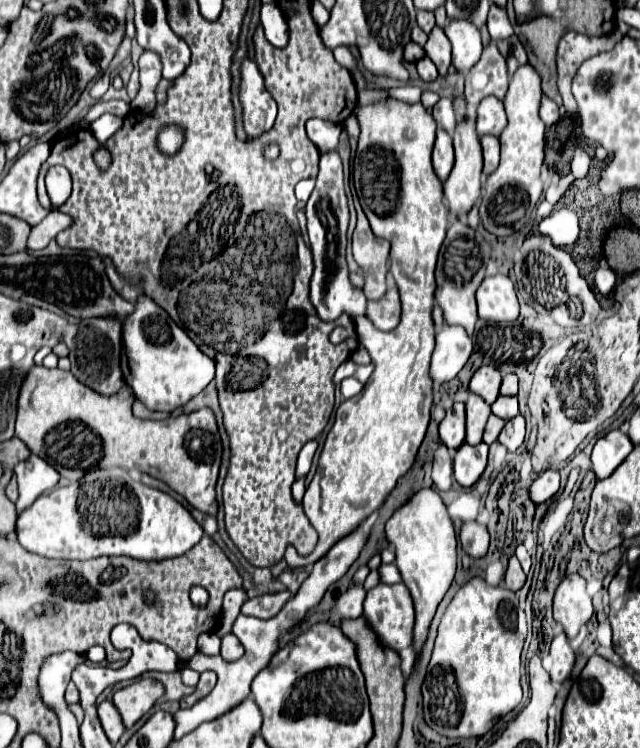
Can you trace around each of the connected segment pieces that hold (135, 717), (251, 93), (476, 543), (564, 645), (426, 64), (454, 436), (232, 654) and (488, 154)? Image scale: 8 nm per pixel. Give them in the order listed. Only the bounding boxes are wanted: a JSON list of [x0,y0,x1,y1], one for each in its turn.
[[113,679,165,727],[241,59,277,137],[461,523,489,559],[551,633,575,683],[417,57,439,81],[439,403,465,449],[221,633,243,661],[481,135,500,175]]

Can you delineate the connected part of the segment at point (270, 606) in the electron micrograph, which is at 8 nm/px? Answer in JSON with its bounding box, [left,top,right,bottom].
[241,591,291,619]

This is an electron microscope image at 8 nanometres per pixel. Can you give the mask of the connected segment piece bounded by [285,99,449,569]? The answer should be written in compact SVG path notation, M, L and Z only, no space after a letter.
M397 99L387 103L377 103L371 107L355 109L361 135L359 147L353 161L353 183L359 195L359 203L371 223L371 229L377 237L387 239L391 243L391 273L401 293L401 323L391 333L377 333L367 317L353 317L353 325L357 337L371 355L375 365L369 381L363 391L347 401L343 401L335 413L335 423L325 439L319 468L307 486L303 497L303 509L309 523L319 533L319 541L309 555L299 555L293 545L287 545L285 561L289 569L311 567L319 561L341 537L351 533L361 521L365 521L387 497L387 493L395 487L397 479L405 475L417 455L417 449L425 437L429 425L429 413L433 407L433 379L429 379L429 363L435 345L435 327L433 327L433 305L435 305L435 265L441 243L445 239L445 231L449 225L449 207L443 203L441 181L437 179L431 167L431 151L435 141L435 119L425 111L421 103L409 105Z

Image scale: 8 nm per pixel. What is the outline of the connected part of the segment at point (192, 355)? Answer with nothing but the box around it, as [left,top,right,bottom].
[121,295,215,411]

